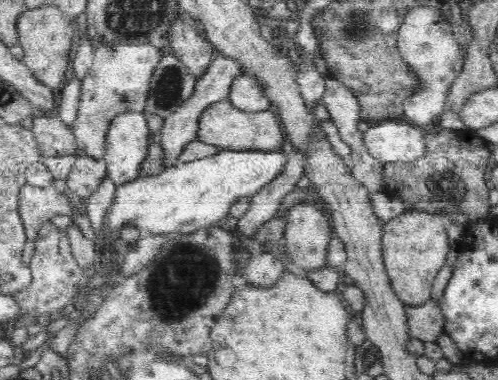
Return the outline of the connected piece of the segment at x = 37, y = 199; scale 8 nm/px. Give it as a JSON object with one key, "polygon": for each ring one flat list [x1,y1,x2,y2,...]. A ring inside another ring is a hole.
{"polygon":[[25,184,18,195,18,212,26,236,32,242,42,228,55,215,73,218,73,205,69,198,54,188]]}

